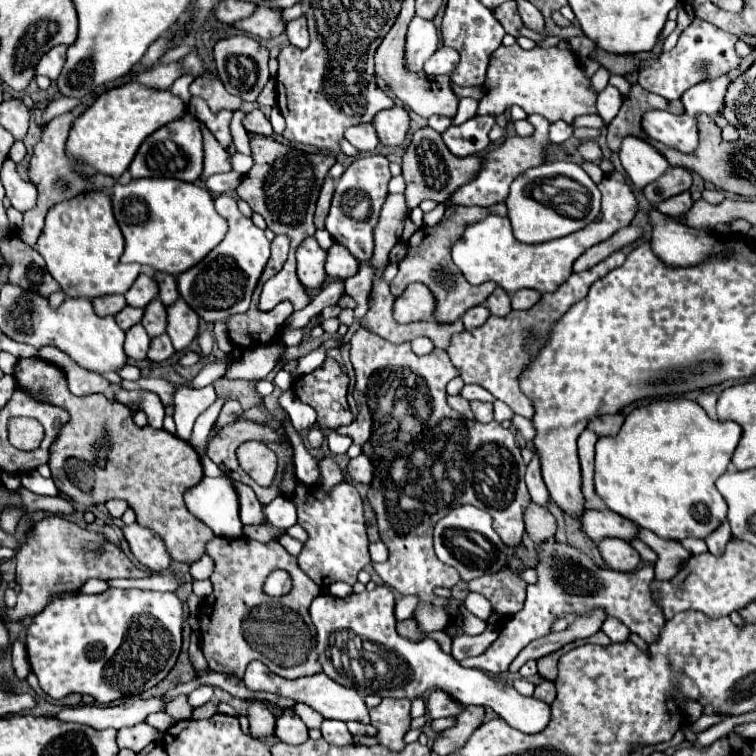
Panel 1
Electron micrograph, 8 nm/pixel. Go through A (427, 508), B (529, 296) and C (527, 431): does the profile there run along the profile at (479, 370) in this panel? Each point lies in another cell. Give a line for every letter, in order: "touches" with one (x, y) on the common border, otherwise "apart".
A: touches (451, 362)
B: touches (528, 307)
C: touches (523, 415)

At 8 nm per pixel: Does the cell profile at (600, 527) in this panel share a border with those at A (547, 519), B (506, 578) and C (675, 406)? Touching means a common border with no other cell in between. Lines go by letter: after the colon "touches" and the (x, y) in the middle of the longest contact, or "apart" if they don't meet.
A: apart
B: apart
C: touches (621, 515)

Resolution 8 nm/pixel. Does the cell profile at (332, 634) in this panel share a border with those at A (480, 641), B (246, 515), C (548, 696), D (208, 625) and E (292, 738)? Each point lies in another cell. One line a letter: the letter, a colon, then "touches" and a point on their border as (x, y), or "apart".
A: touches (454, 657)
B: apart
C: touches (541, 700)
D: touches (314, 630)
E: apart

